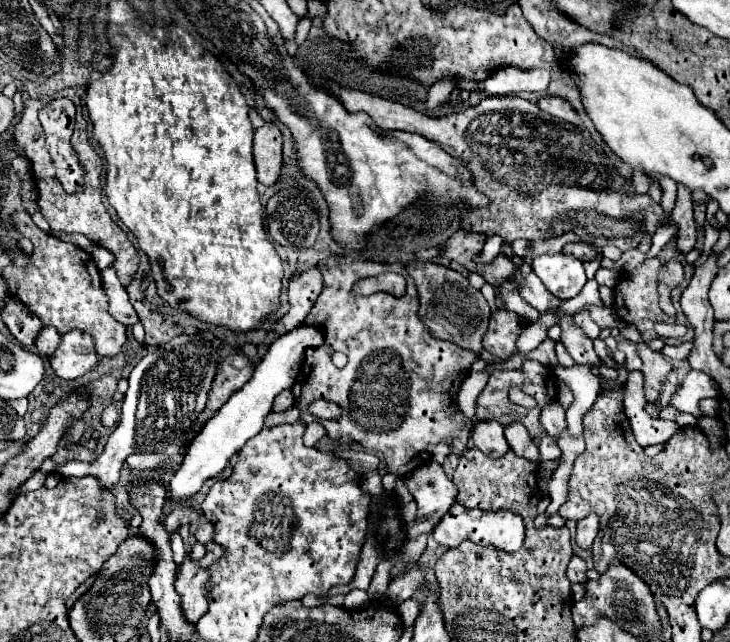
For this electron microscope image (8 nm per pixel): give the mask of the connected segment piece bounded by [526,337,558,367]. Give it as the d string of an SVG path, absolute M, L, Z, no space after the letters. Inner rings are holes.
M547 337L535 350L526 355L526 357L537 360L545 366L555 367L558 364L555 344L552 339Z

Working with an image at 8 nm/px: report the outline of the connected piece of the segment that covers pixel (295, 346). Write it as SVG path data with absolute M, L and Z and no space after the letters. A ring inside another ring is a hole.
M301 324L301 326L285 332L283 336L279 336L269 346L267 354L263 356L263 360L255 368L249 382L241 390L231 394L227 404L223 404L221 410L191 440L187 452L185 452L181 468L173 474L173 478L169 482L169 500L171 502L175 502L175 504L187 502L193 494L197 494L201 490L205 480L215 478L219 472L223 472L229 458L235 452L239 452L241 446L249 438L259 434L259 430L263 428L265 416L271 412L271 404L273 404L275 396L279 392L283 392L285 388L293 386L295 376L299 372L299 366L303 362L305 350L307 348L317 348L321 344L323 344L323 326L319 326L319 324L317 326L315 324Z

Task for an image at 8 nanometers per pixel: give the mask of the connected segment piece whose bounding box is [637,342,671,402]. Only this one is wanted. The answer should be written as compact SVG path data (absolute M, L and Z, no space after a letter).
M645 342L637 344L637 354L643 360L641 372L643 372L643 392L647 402L655 402L657 394L661 392L661 384L665 376L671 372L671 362L661 352L651 350Z

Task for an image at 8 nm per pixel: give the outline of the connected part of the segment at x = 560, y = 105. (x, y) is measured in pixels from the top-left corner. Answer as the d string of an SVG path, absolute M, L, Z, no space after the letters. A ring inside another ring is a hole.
M541 96L539 100L537 100L537 106L543 110L543 112L547 112L547 114L551 114L551 116L557 116L557 118L561 118L561 120L567 120L567 122L571 122L571 124L579 124L579 118L577 118L577 112L573 110L573 106L567 102L567 100L563 100L563 98L559 98L559 96Z

